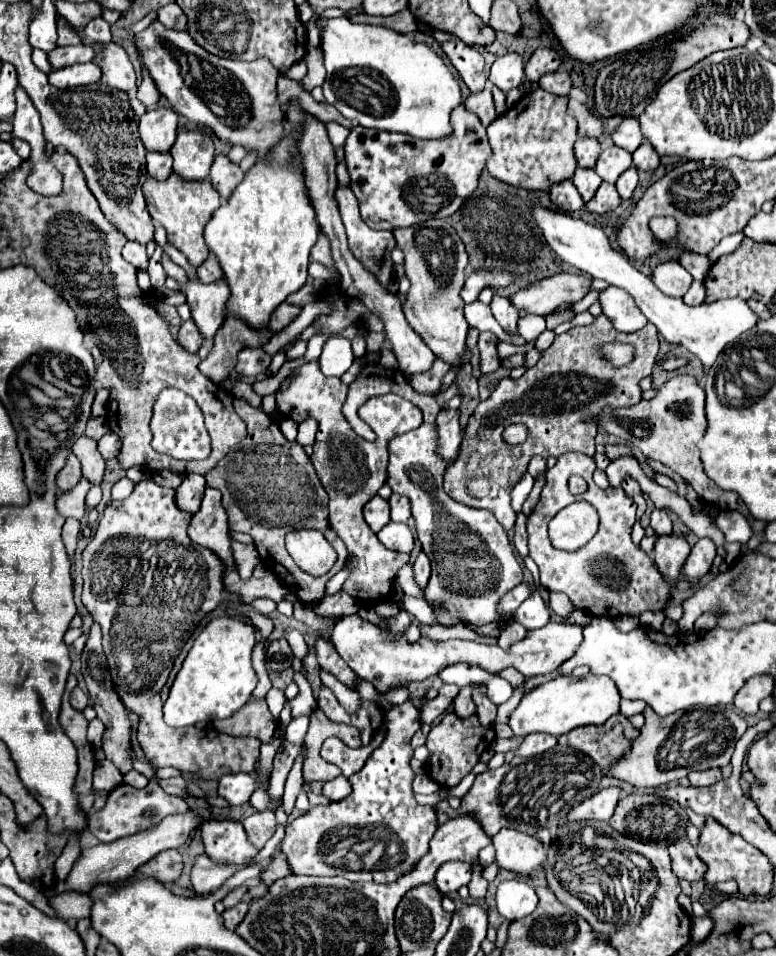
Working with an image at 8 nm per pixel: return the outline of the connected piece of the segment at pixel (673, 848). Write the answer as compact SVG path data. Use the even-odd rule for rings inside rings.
M684 837L684 839L676 839L670 847L670 857L672 857L672 871L678 879L686 879L686 881L700 881L704 879L706 867L700 861L700 857L696 855L694 845Z

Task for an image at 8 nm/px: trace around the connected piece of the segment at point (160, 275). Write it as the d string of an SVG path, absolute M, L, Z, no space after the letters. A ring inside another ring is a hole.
M156 245L153 256L149 259L147 273L154 289L163 287L167 277L160 262L163 252L162 247L160 247L160 245Z

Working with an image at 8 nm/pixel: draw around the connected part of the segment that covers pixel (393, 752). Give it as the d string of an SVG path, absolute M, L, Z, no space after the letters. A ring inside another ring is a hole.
M406 701L402 705L392 707L384 715L384 723L388 727L384 743L372 751L366 765L350 777L352 793L328 805L316 805L308 813L300 815L292 823L286 825L286 835L282 839L282 853L288 859L290 871L294 875L318 875L318 877L334 877L340 875L350 881L372 881L372 883L390 883L400 875L408 873L416 861L428 851L428 841L436 831L436 813L430 805L420 805L412 793L412 779L416 777L408 765L412 757L410 739L420 729L420 711L414 703Z

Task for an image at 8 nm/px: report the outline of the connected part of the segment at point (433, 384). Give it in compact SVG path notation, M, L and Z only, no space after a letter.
M442 359L434 361L434 367L426 373L418 373L418 375L410 375L408 381L412 385L412 389L420 395L438 395L440 387L442 387L442 377L448 373L448 365Z

